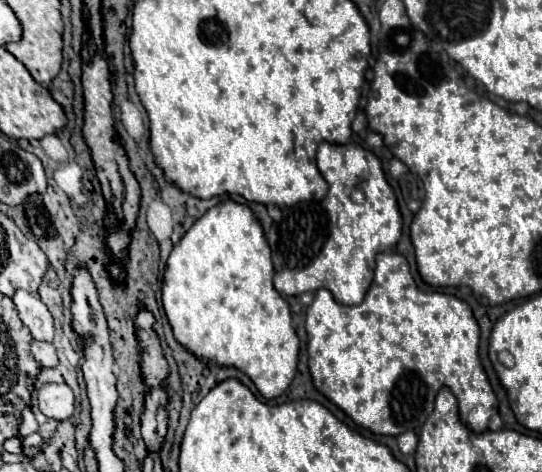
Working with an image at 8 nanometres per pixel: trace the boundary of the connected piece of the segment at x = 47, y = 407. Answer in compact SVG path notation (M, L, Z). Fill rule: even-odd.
M46 384L38 390L40 410L54 420L68 420L74 414L74 392L68 384Z

